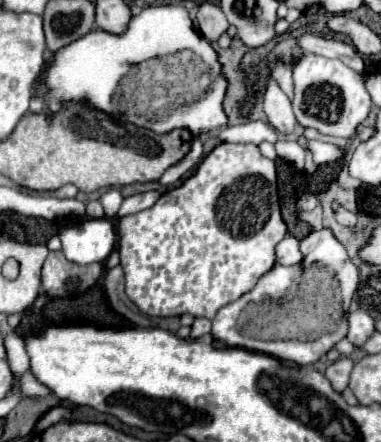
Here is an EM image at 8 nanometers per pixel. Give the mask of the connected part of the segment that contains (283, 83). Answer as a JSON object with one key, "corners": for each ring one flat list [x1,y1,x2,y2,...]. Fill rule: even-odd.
{"corners":[[278,62,278,64,270,64,270,70,272,70,272,74,274,74,274,80,280,84,280,88,284,90,284,94,292,100,292,96,294,96,294,84,292,84,292,72,282,64,282,62]]}

